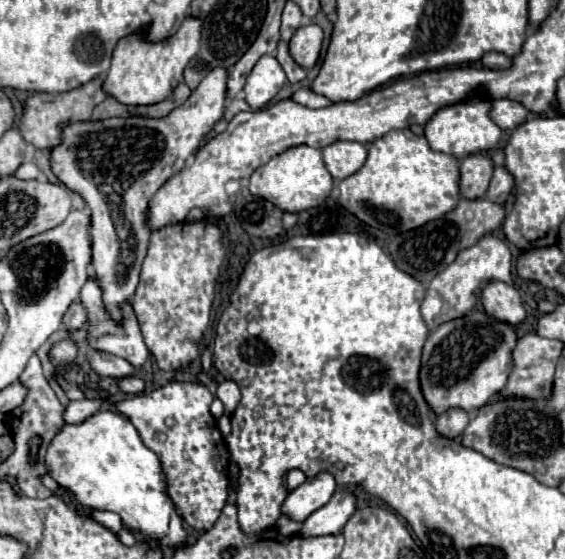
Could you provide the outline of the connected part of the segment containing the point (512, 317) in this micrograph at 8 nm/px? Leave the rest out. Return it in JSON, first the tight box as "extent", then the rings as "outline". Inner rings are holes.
{"extent":[481,281,525,325],"outline":[[[491,281],[483,291],[481,291],[481,303],[485,311],[505,323],[517,325],[525,319],[525,309],[521,303],[519,293],[515,287],[499,281]]]}

